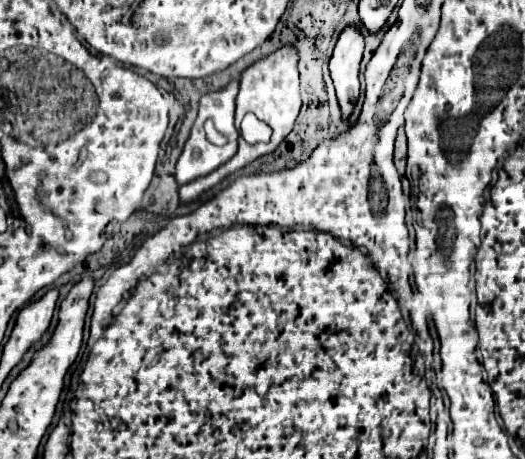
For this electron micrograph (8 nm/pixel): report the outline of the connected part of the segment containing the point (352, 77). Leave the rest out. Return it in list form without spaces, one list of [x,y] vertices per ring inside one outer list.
[[[351,24],[339,34],[333,56],[329,60],[331,78],[345,118],[351,114],[355,100],[359,98],[359,62],[363,58],[363,46],[365,40],[359,26]]]

